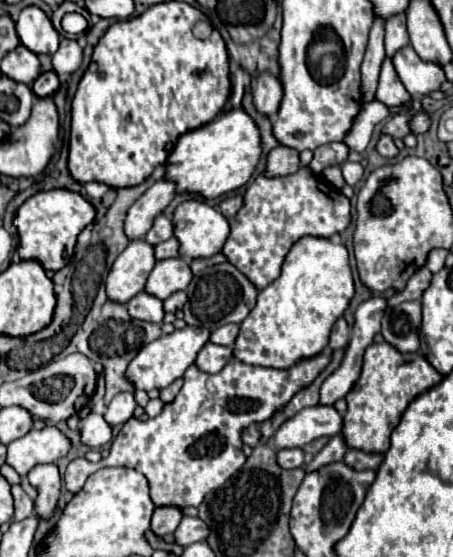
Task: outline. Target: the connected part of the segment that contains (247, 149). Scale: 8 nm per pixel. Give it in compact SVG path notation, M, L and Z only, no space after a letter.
M238 108L226 112L224 116L200 128L184 132L178 138L172 152L168 154L166 174L176 184L176 194L188 192L212 200L242 188L250 180L260 160L260 154L262 148L260 148L258 126L242 108Z

